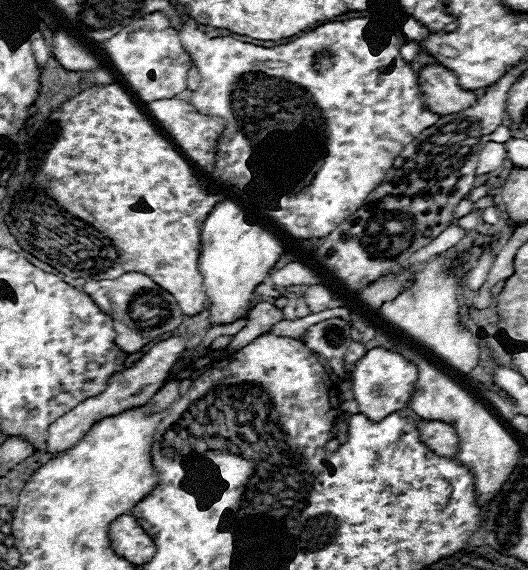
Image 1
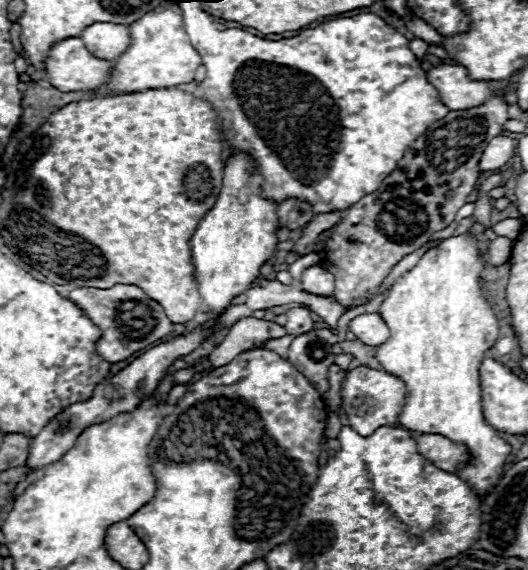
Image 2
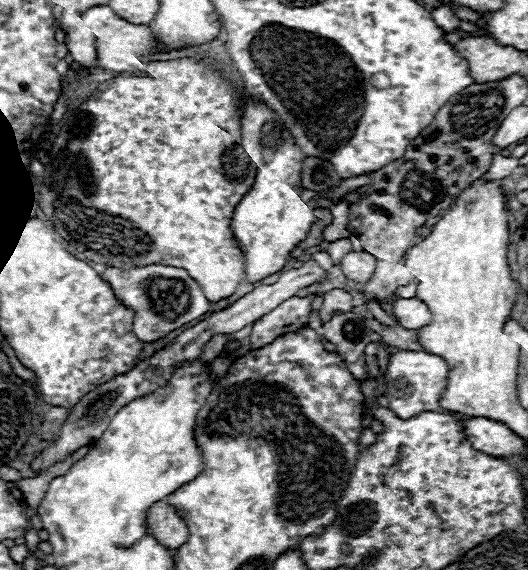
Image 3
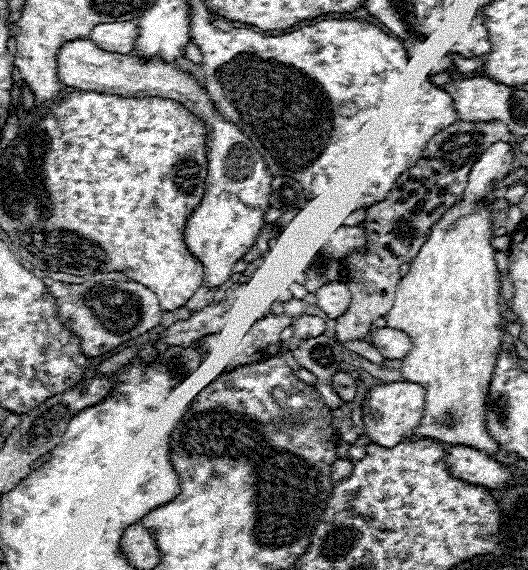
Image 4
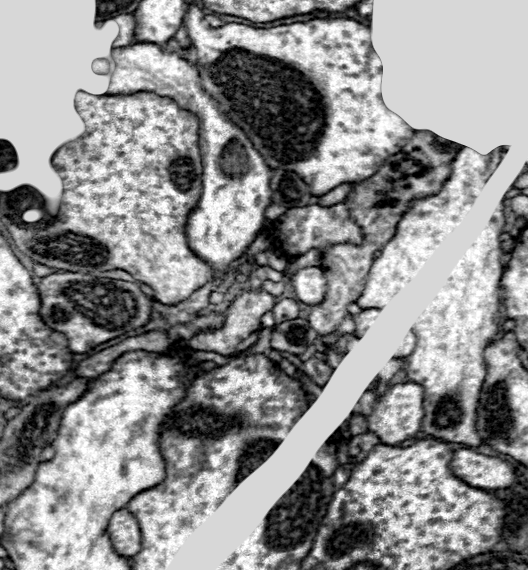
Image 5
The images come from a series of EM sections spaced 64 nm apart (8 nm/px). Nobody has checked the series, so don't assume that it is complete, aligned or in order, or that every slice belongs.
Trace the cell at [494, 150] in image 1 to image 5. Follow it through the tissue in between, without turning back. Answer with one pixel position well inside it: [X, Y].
[449, 295]

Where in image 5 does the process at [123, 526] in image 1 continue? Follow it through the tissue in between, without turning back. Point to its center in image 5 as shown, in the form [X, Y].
[125, 535]

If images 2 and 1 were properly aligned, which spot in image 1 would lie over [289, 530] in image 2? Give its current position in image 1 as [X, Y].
[298, 521]

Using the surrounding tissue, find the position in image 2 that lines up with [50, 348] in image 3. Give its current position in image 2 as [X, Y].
[12, 369]

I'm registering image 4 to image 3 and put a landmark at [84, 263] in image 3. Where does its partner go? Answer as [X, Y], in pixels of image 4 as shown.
[35, 277]

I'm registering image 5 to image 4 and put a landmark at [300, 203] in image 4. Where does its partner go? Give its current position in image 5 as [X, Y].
[300, 204]

